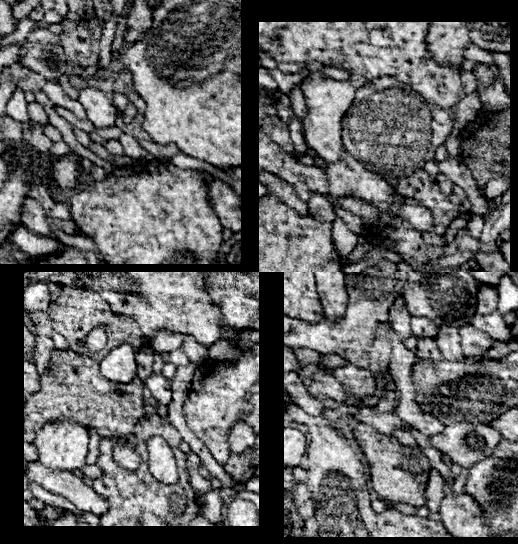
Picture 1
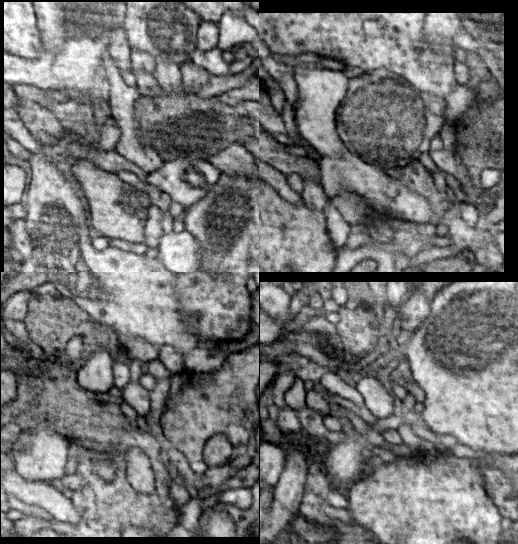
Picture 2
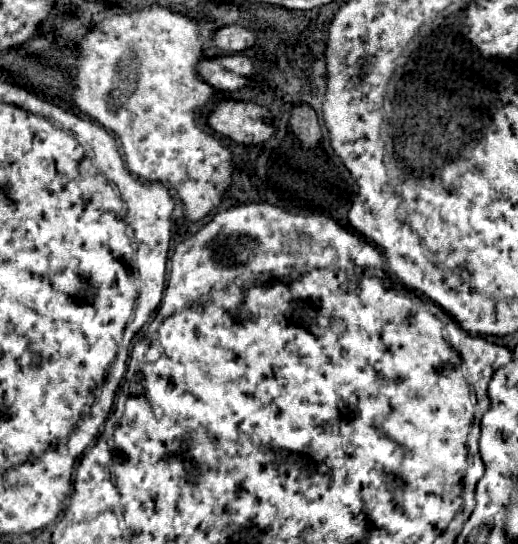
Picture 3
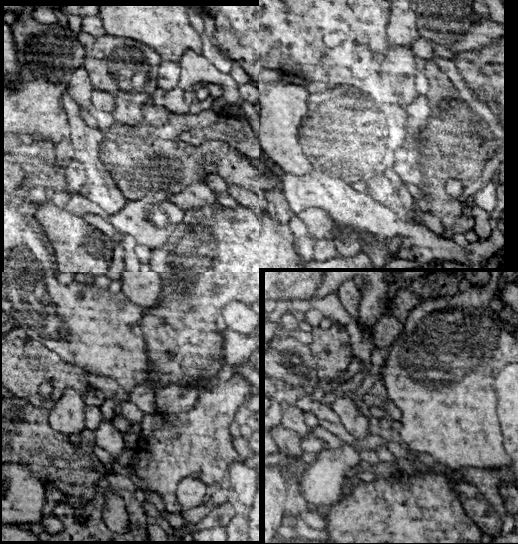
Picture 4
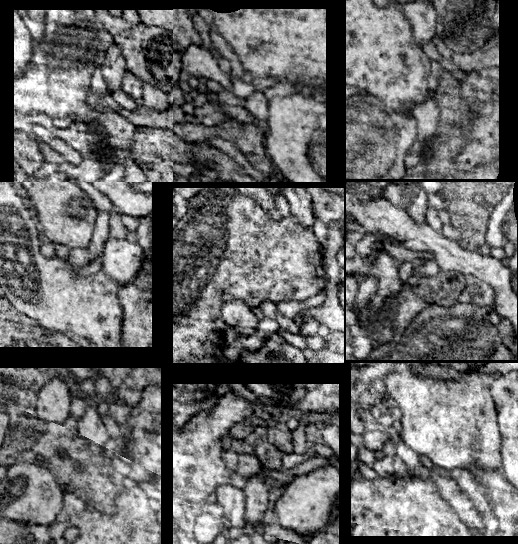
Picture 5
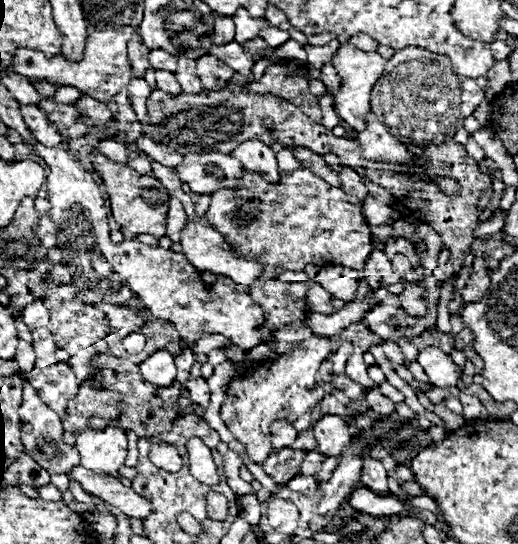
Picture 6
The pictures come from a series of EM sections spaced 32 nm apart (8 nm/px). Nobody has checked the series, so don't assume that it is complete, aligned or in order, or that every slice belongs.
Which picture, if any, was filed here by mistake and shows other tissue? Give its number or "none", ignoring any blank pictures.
3

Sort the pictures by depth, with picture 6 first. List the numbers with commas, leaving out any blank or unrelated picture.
6, 1, 2, 4, 5

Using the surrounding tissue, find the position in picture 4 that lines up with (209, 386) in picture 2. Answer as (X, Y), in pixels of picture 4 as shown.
(181, 426)

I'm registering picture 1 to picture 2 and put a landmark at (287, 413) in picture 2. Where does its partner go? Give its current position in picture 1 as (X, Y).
(8, 124)

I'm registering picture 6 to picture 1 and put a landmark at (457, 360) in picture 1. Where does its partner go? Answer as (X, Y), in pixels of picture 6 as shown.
(195, 90)

